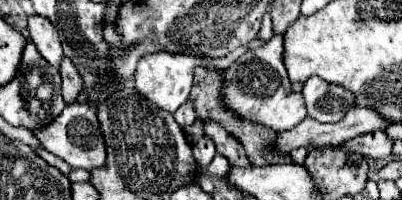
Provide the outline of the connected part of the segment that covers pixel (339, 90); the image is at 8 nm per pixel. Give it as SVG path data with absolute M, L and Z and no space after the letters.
M309 77L303 85L303 99L309 117L321 123L335 123L355 105L355 95L341 85L327 83L319 77Z

